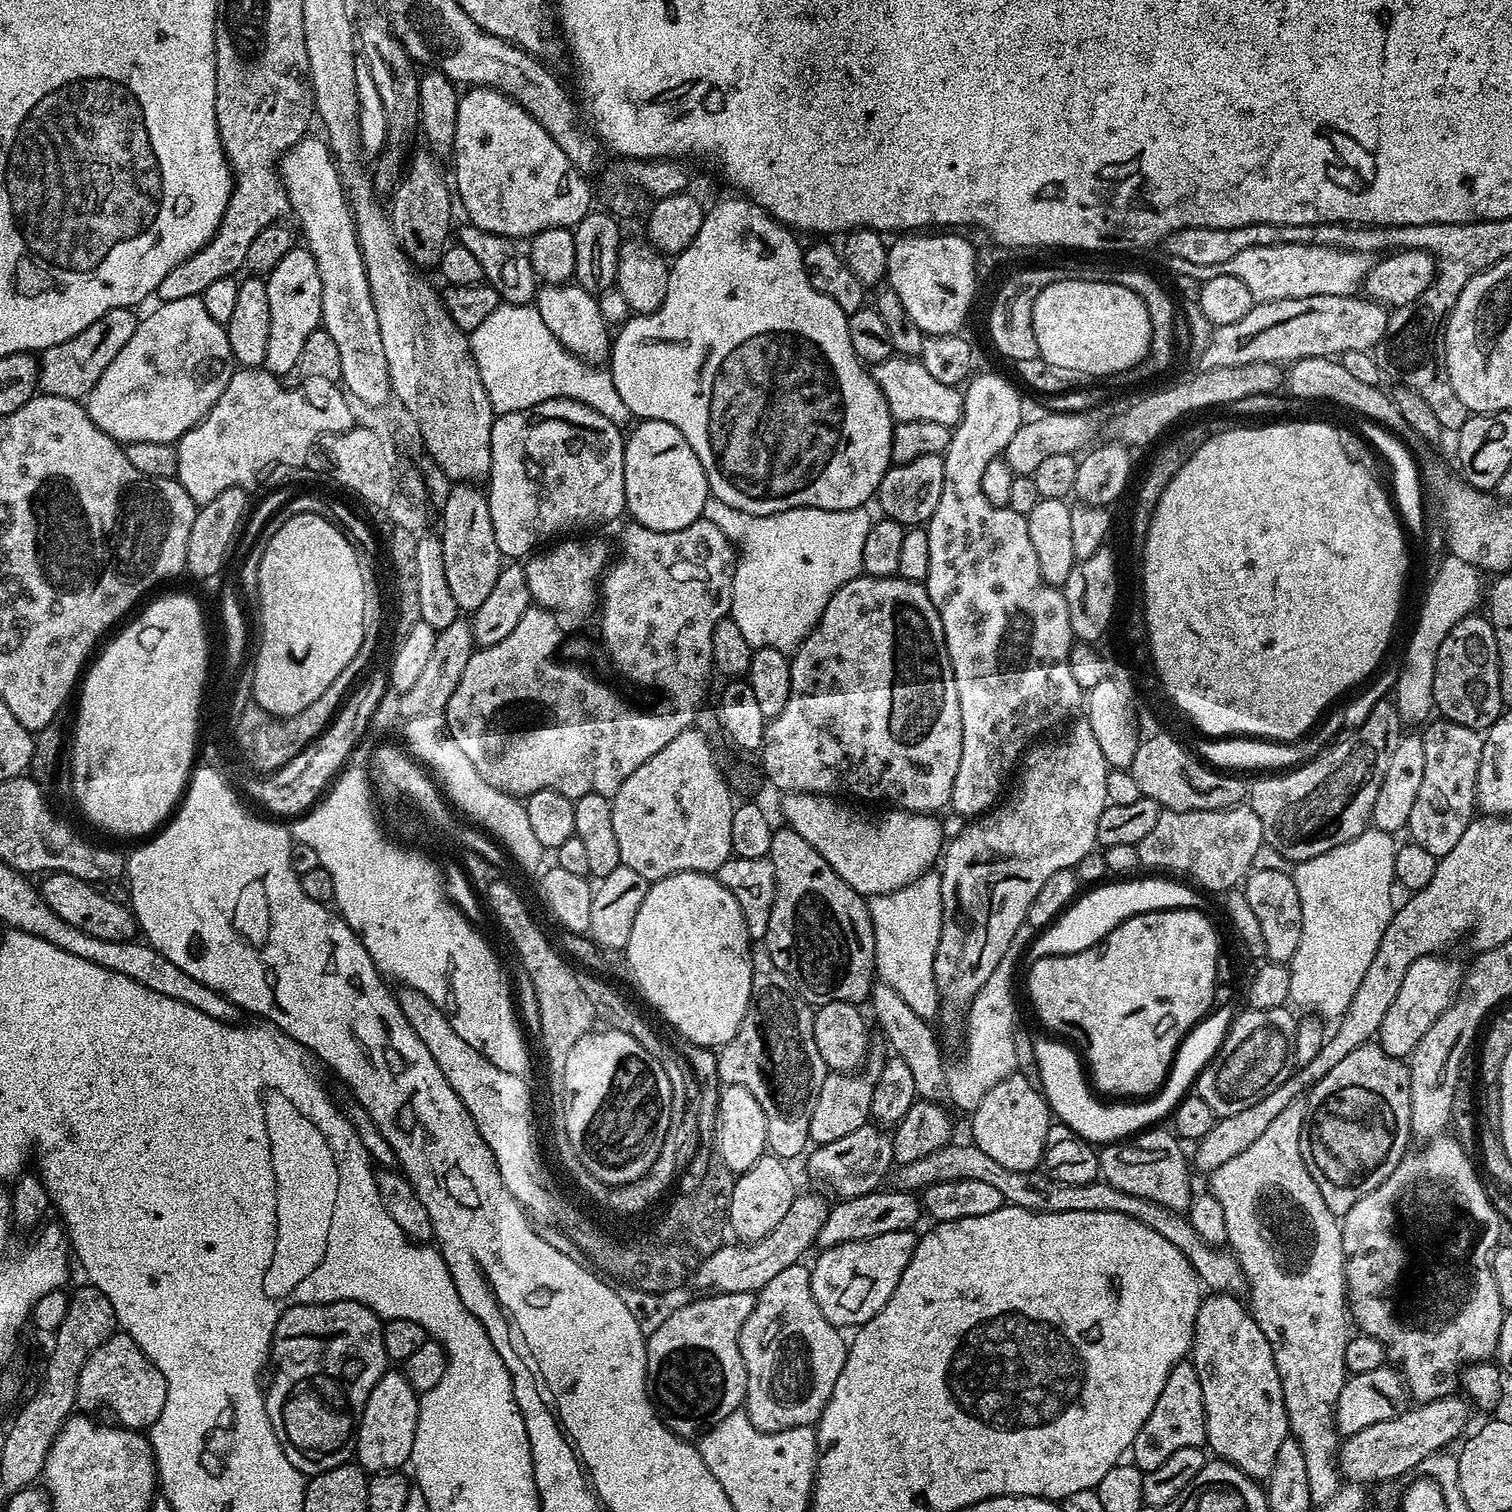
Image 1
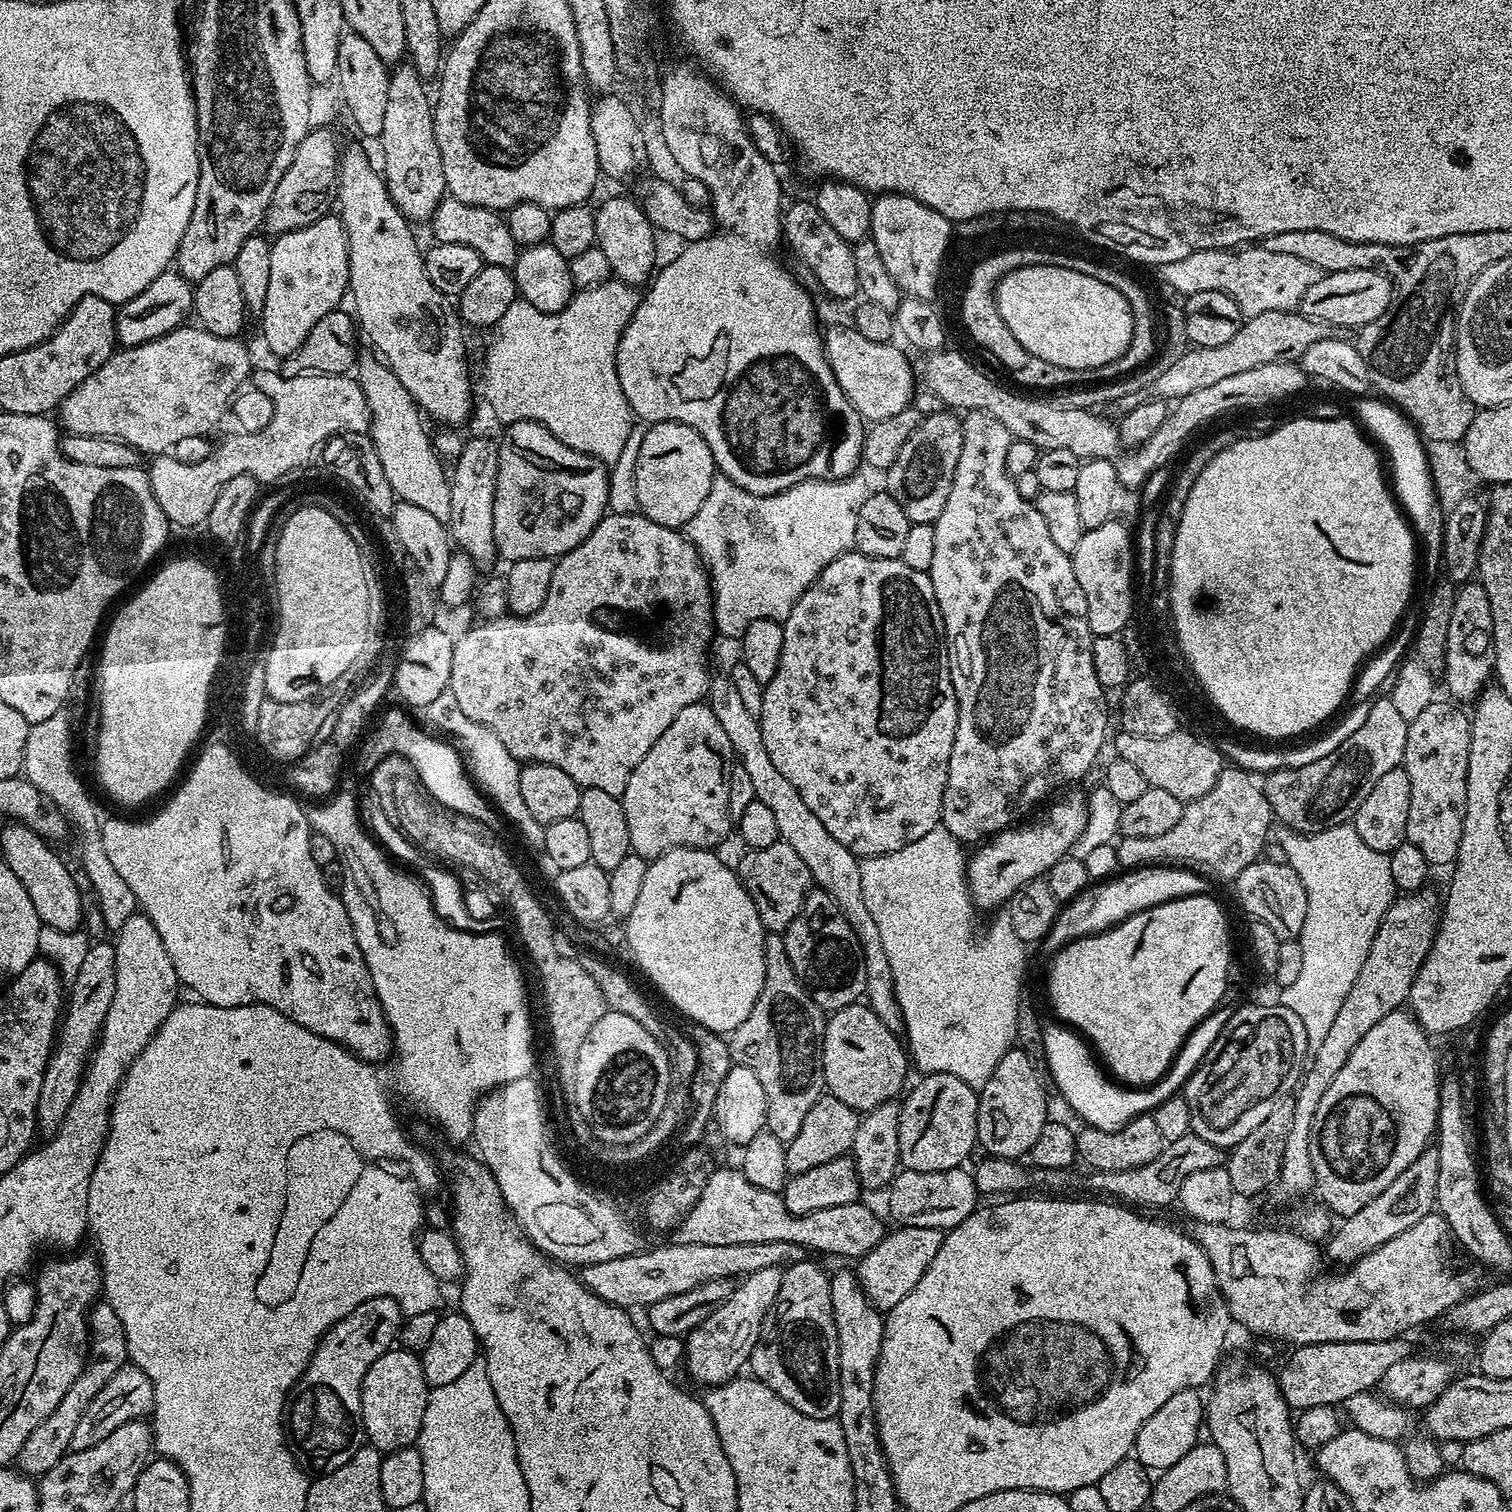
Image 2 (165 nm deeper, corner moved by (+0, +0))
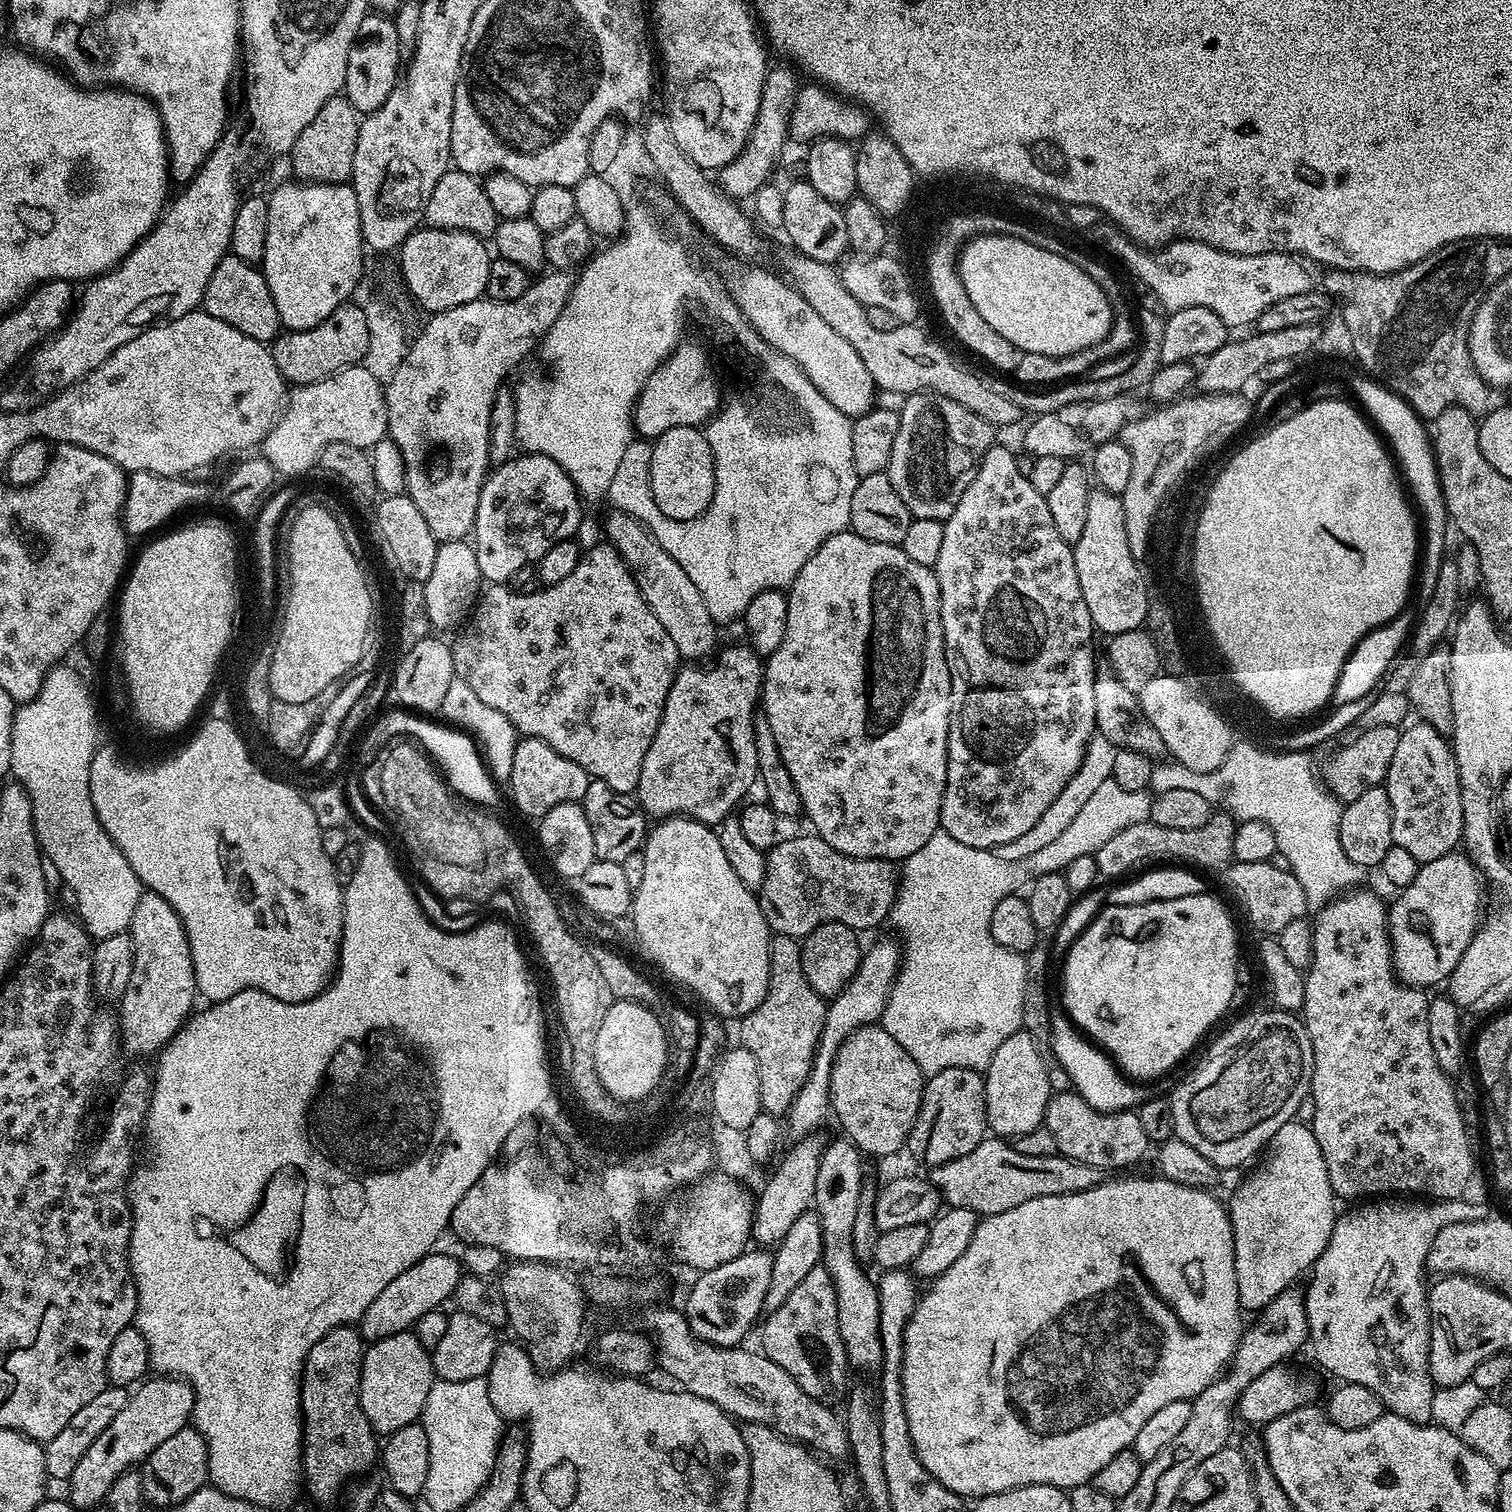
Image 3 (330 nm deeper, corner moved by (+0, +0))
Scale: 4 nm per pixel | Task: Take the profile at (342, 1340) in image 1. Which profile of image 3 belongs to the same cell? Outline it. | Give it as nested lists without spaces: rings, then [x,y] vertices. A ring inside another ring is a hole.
[[[433,1250],[424,1257],[422,1263],[410,1266],[410,1270],[402,1270],[370,1306],[361,1314],[358,1321],[358,1331],[365,1341],[381,1340],[390,1338],[390,1334],[409,1331],[422,1314],[441,1307],[444,1299],[455,1293],[458,1282],[462,1275],[460,1264],[452,1256],[447,1256],[441,1250]]]

